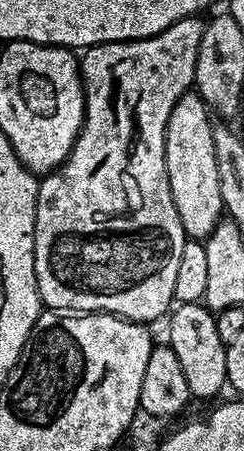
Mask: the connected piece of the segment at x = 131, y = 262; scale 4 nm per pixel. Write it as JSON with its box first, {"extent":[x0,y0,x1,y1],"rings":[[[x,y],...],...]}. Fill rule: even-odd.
{"extent":[35,17,204,324],"rings":[[[194,17],[175,21],[175,25],[163,29],[163,33],[152,35],[146,39],[131,39],[128,43],[100,43],[88,48],[80,56],[81,83],[85,87],[85,120],[65,162],[57,170],[44,176],[37,188],[35,277],[37,278],[37,288],[41,294],[41,302],[46,308],[62,313],[120,315],[122,319],[132,319],[134,323],[148,324],[149,319],[157,319],[161,314],[164,316],[174,306],[175,276],[179,270],[179,256],[183,254],[183,245],[187,236],[179,221],[175,201],[171,197],[171,185],[165,164],[165,130],[167,129],[167,117],[171,117],[171,109],[175,109],[175,101],[179,101],[179,97],[183,97],[186,91],[194,86],[195,61],[199,57],[199,41],[204,32],[202,20]]]}

